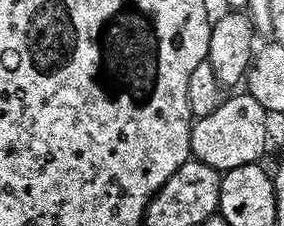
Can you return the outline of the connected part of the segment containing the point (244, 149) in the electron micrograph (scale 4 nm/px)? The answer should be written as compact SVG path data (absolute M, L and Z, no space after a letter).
M240 91L236 97L224 96L221 107L209 115L198 118L191 126L191 157L209 167L226 171L233 167L254 165L267 149L266 109L253 99L251 94Z

